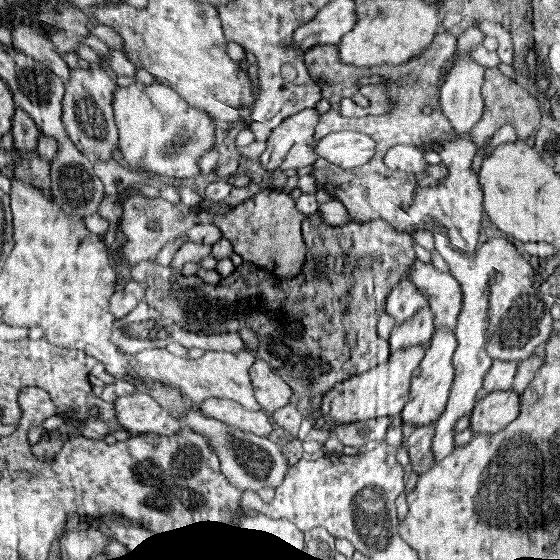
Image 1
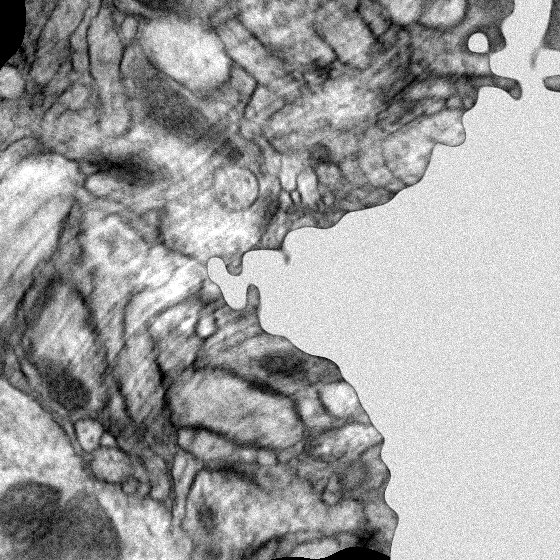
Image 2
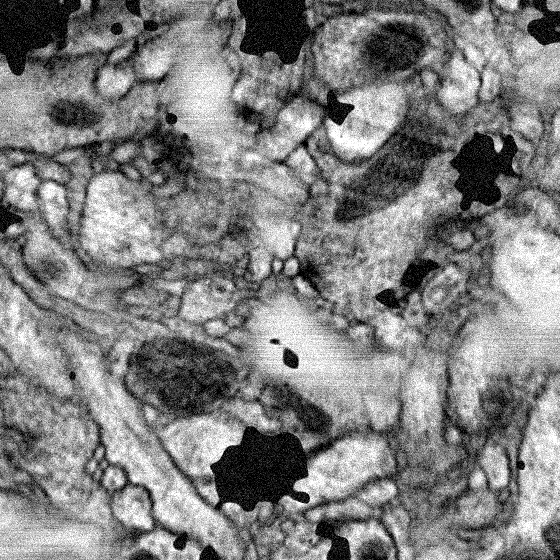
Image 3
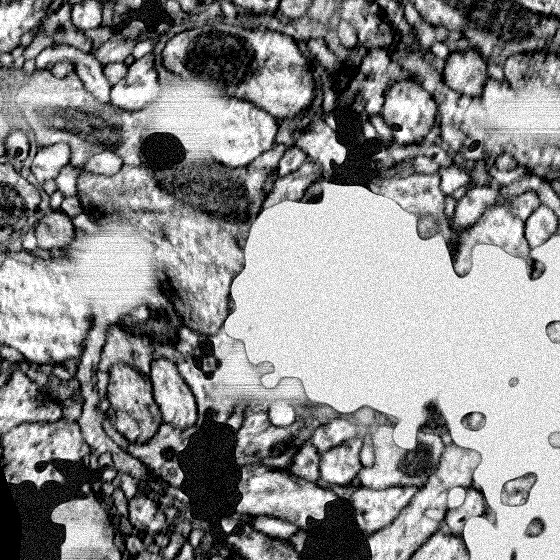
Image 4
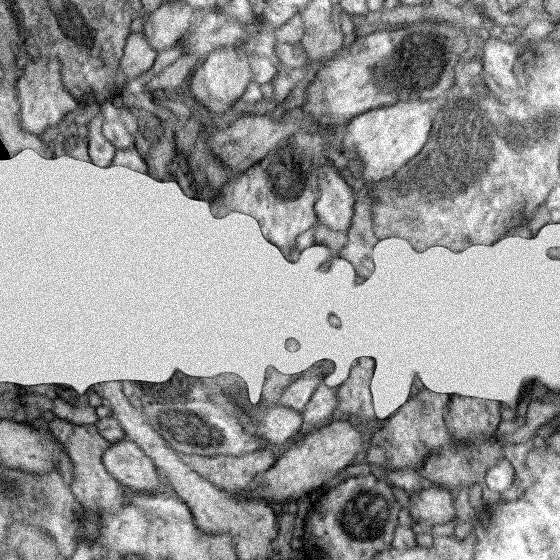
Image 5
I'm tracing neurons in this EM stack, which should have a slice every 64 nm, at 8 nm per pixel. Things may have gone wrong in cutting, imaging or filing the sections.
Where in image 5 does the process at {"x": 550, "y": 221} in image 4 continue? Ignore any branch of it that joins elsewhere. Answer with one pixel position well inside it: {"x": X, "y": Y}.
{"x": 101, "y": 151}

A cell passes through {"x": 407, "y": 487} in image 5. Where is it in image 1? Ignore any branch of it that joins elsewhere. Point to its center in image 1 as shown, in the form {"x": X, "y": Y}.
{"x": 358, "y": 434}

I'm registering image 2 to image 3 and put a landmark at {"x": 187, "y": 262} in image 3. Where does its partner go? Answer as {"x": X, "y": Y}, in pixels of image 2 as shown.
{"x": 374, "y": 193}

